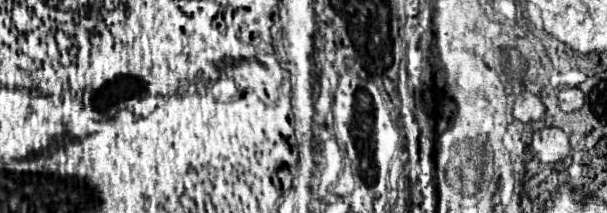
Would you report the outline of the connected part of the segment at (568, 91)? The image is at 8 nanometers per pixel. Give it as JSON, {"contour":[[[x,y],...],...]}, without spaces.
{"contour":[[[565,88],[565,90],[561,90],[559,94],[557,94],[557,98],[559,98],[559,108],[563,110],[563,112],[573,112],[573,110],[579,110],[581,106],[583,106],[583,98],[585,98],[585,94],[579,90],[579,88]]]}

